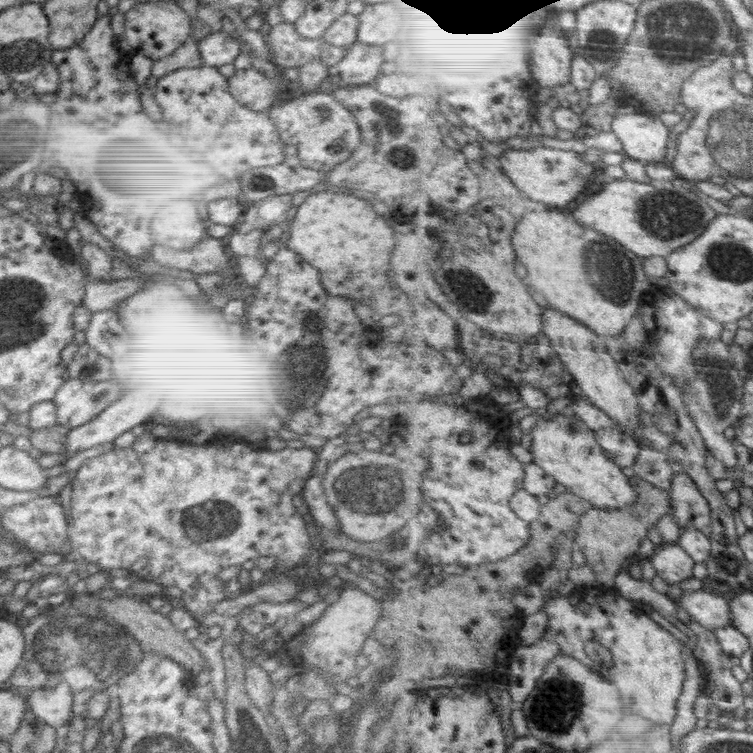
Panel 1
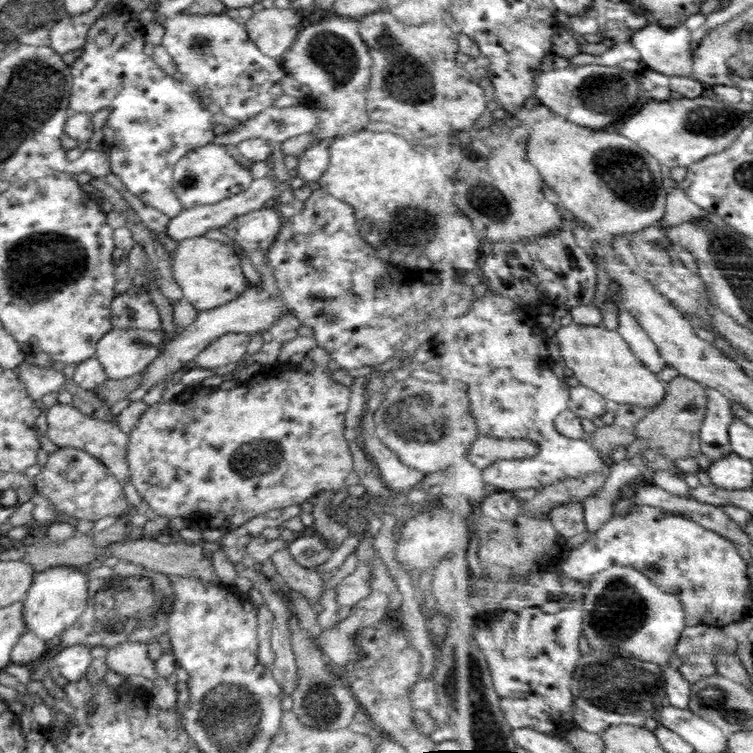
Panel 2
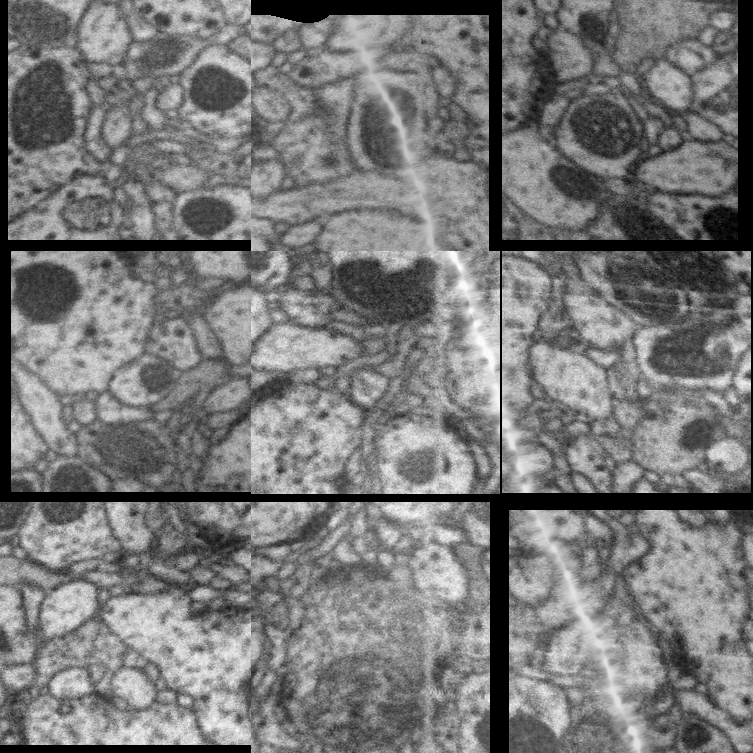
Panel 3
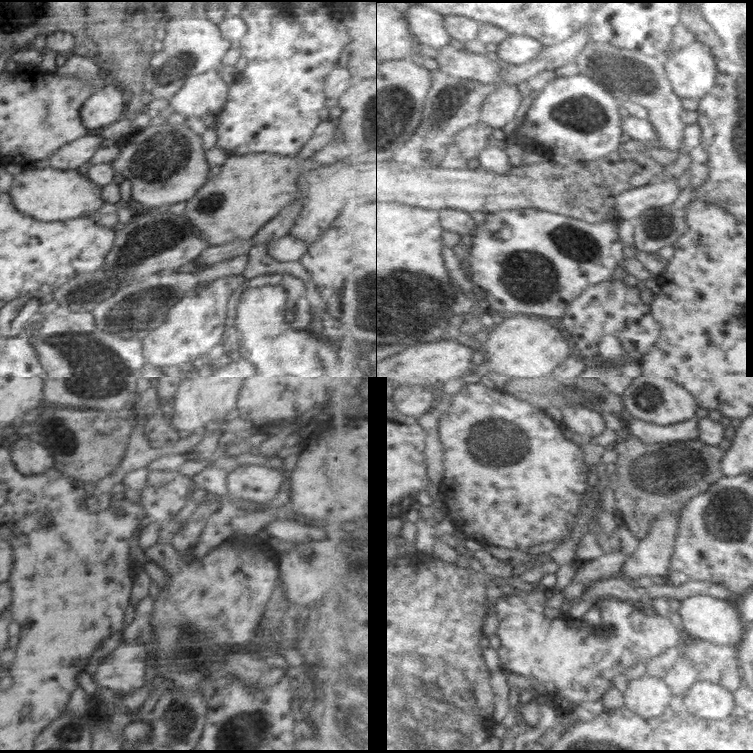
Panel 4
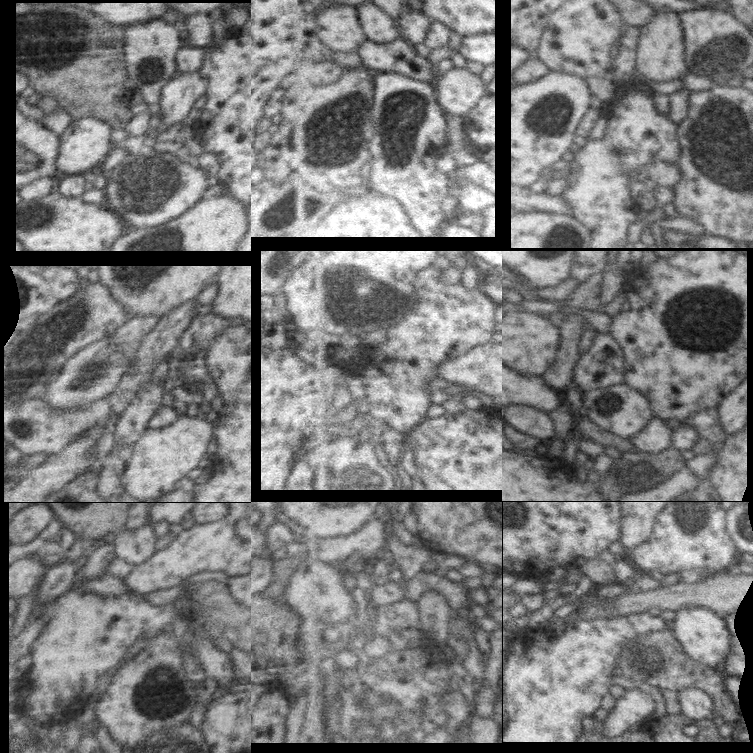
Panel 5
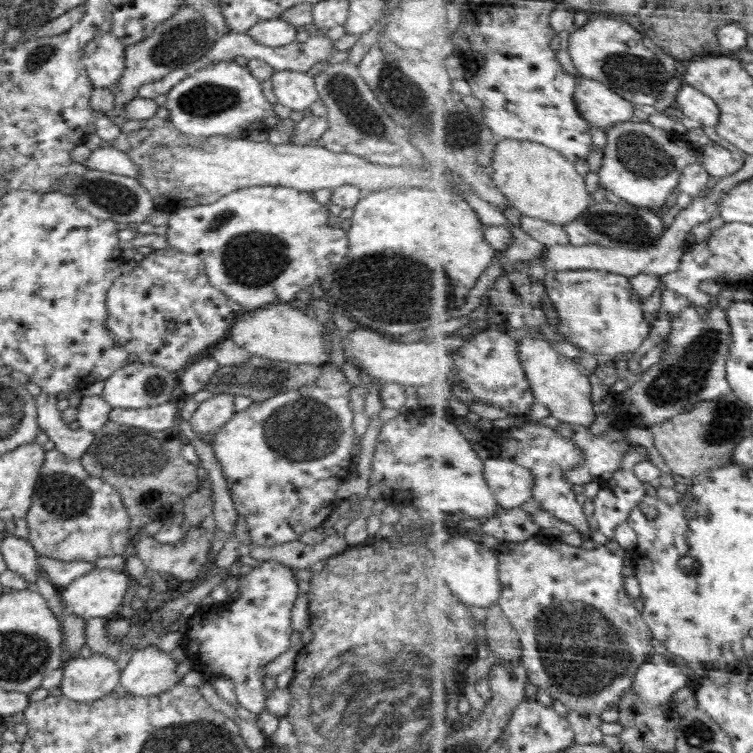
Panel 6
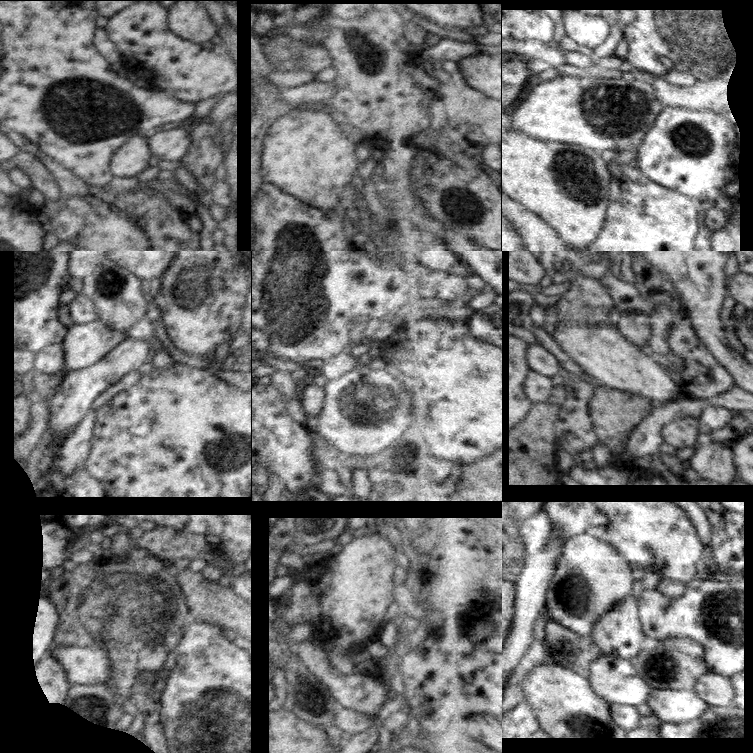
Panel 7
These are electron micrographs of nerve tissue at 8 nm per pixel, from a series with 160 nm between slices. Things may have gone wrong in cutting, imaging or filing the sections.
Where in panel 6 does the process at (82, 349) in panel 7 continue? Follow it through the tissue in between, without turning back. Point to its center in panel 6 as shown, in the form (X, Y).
(138, 386)

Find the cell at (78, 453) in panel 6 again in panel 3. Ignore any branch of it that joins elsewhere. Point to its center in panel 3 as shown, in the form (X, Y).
(43, 405)

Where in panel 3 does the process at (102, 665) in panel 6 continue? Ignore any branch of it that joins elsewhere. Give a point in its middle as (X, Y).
(74, 683)

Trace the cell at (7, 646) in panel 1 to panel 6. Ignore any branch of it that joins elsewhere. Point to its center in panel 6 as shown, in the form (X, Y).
(99, 594)

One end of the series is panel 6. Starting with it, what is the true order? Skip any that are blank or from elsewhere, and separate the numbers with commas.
6, 4, 3, 5, 2, 1, 7

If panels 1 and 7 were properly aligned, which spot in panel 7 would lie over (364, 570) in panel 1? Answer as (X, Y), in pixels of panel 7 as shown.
(380, 484)

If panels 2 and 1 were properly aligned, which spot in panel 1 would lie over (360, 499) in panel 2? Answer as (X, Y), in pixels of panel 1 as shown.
(313, 566)

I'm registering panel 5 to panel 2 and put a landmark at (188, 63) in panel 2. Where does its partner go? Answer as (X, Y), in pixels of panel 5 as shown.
(565, 124)

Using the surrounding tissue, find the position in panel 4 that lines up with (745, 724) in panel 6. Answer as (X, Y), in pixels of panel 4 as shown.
(21, 721)

